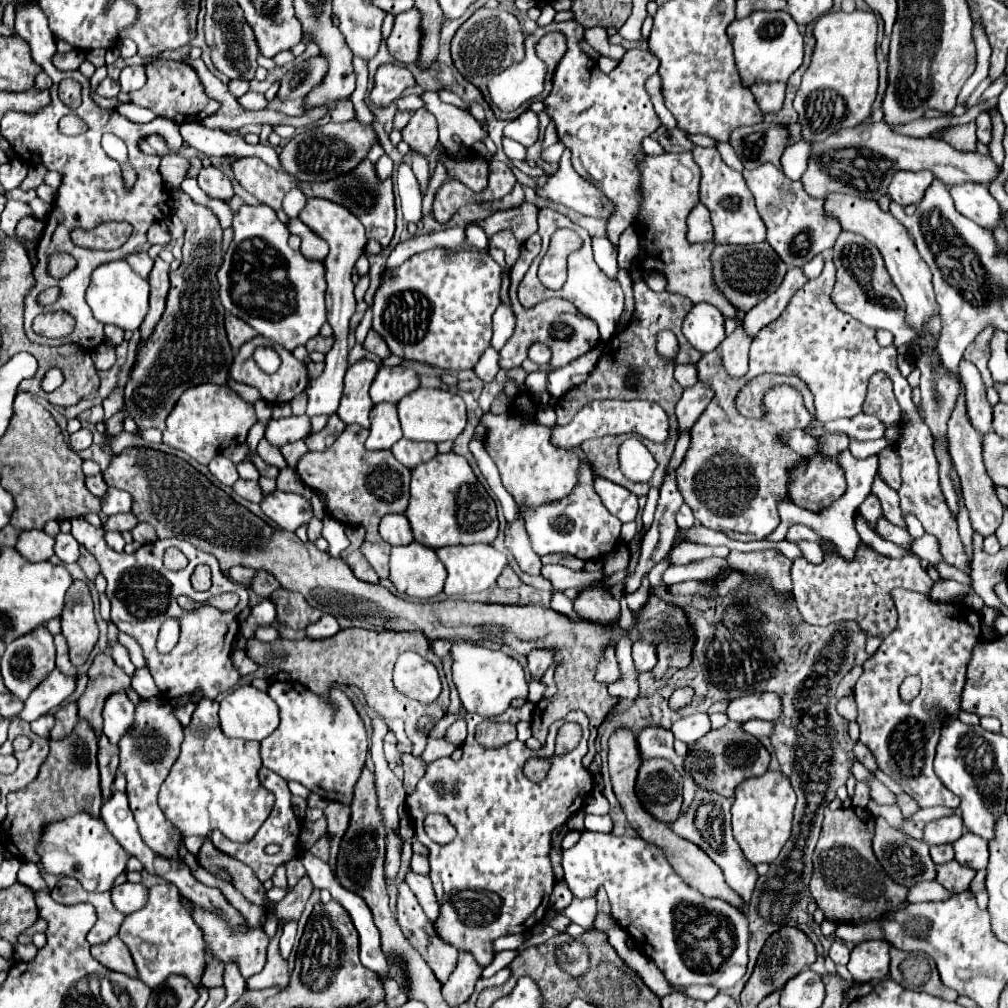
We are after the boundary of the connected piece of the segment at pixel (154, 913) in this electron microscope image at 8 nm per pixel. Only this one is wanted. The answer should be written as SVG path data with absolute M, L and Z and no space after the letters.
M173 884L153 886L149 892L149 902L145 908L125 916L119 938L127 944L133 954L139 980L151 989L157 988L169 974L187 976L201 990L201 998L207 998L207 988L201 984L201 974L205 970L203 958L203 934L193 922L189 910L181 904L181 894Z

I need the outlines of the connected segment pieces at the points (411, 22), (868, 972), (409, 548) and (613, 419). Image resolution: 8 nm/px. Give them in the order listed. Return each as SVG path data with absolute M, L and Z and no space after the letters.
M411 8L395 18L393 32L387 38L387 48L389 48L389 54L397 62L411 64L417 60L419 46L421 46L419 22L421 22L421 14L415 8Z
M867 940L857 944L847 968L857 984L883 980L889 974L889 944L885 940Z
M419 542L391 548L391 582L401 594L427 600L443 590L447 570L433 548Z
M593 400L573 418L571 426L553 426L553 444L563 446L563 448L575 448L575 446L581 446L581 442L585 442L585 440L601 438L605 434L637 434L637 436L645 436L653 442L663 442L667 438L667 430L669 430L667 414L655 402L649 402L649 400L631 400L631 402Z

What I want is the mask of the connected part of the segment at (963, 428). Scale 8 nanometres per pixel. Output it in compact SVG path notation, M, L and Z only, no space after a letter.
M961 386L961 394L957 398L957 406L953 408L953 414L949 418L949 428L947 428L947 438L949 438L949 452L953 458L953 464L957 466L957 476L961 480L961 492L963 492L963 500L965 500L965 508L969 510L969 520L971 526L977 534L981 534L983 538L995 534L995 530L1001 524L1003 518L1003 506L995 496L995 484L991 482L991 478L985 472L983 466L983 458L981 458L981 436L979 432L971 426L969 416L965 414L965 388Z

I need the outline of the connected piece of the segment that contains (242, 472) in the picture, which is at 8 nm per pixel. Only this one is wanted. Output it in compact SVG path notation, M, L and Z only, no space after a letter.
M249 460L237 464L237 470L239 470L239 476L245 478L245 480L259 480L259 476L261 476L261 474L257 472L257 468L255 468Z

